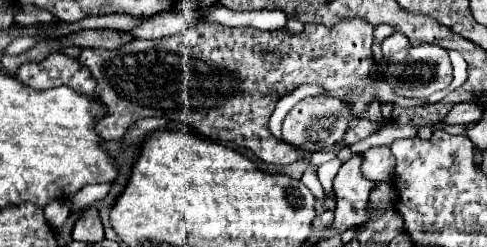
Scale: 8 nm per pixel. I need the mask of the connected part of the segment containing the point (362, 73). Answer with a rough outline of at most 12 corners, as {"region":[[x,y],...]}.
{"region":[[200,17],[182,35],[82,49],[120,139],[166,117],[272,165],[286,91],[378,83],[374,27],[302,33]]}

